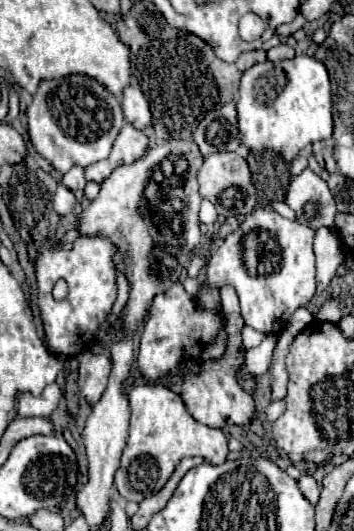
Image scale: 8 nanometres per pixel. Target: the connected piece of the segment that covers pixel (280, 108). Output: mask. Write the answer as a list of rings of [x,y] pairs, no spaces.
[[[295,55],[289,61],[281,61],[277,67],[283,71],[285,83],[273,75],[275,65],[269,61],[253,65],[241,77],[237,97],[241,143],[251,151],[273,149],[275,153],[281,153],[285,161],[291,161],[299,149],[313,141],[331,139],[331,81],[325,65],[309,55]]]

